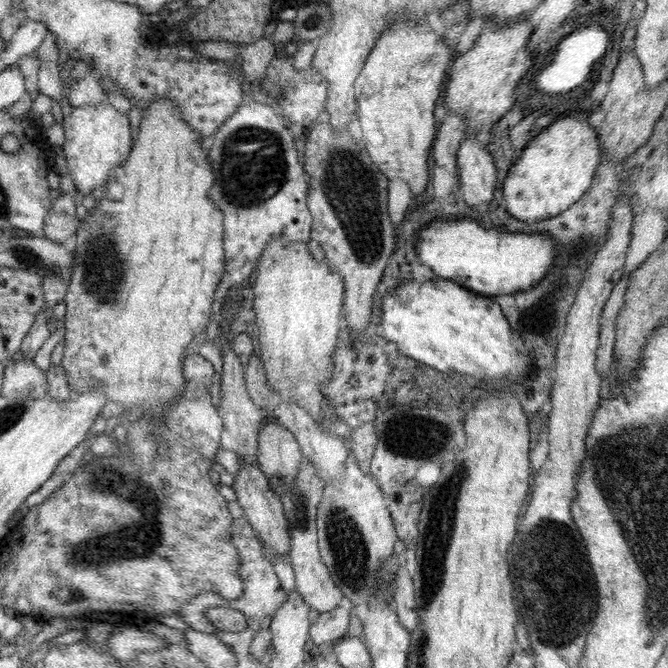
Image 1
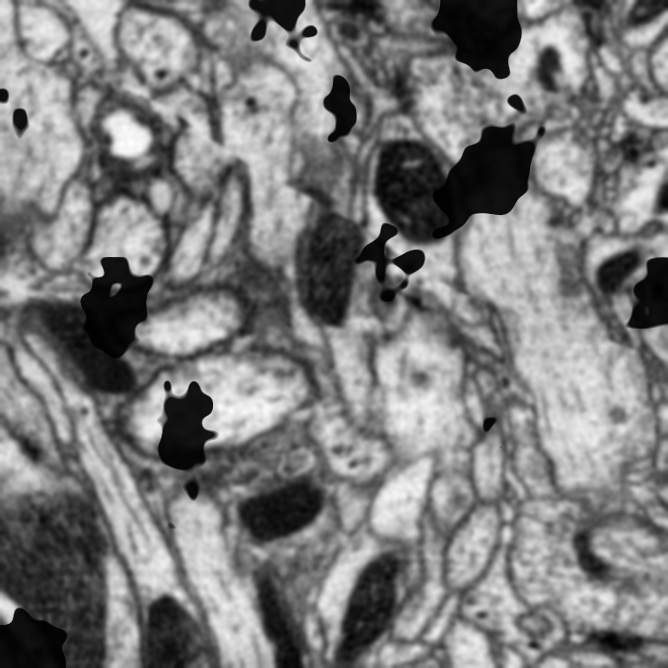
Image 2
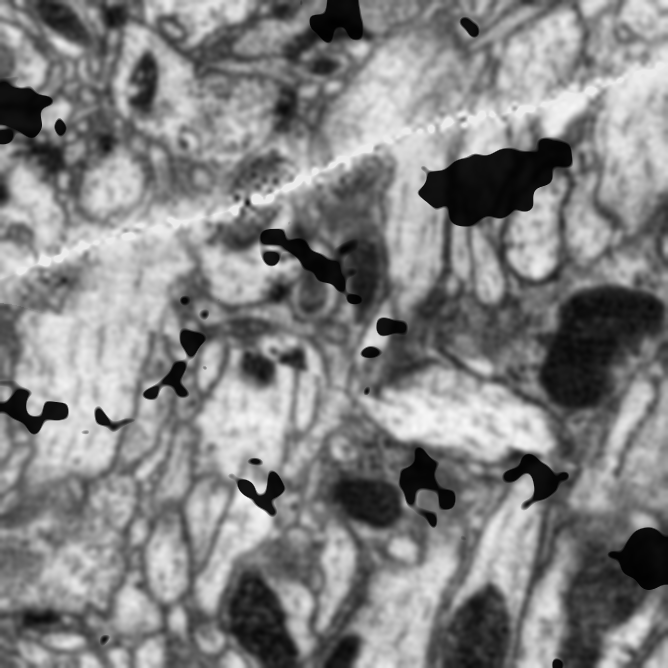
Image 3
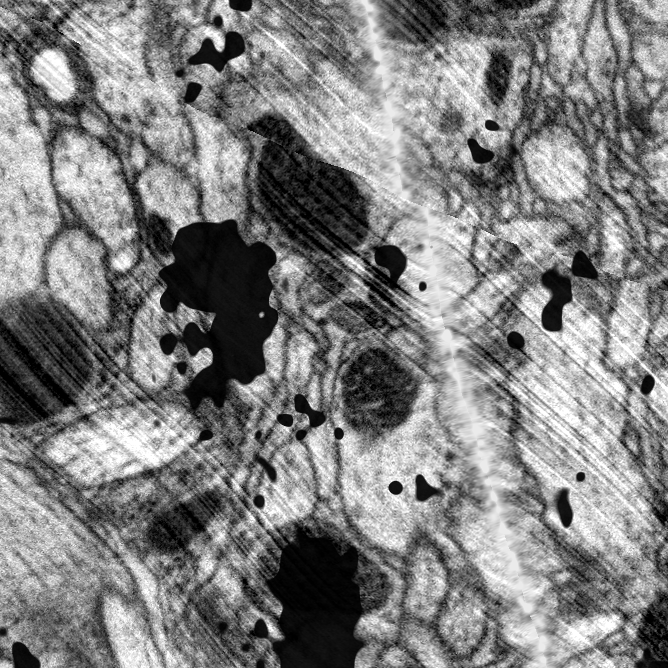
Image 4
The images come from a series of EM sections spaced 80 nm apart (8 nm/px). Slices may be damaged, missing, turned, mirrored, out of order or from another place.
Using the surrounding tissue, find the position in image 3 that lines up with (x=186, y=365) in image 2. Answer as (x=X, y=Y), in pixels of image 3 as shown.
(x=471, y=373)

